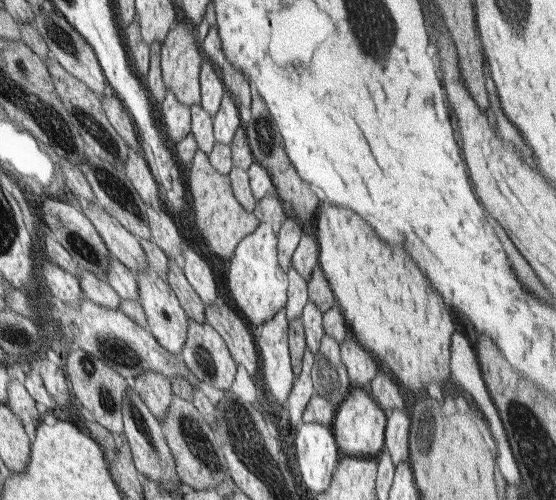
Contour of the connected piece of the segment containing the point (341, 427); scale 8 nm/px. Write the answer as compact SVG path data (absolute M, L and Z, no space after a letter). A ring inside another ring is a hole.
M355 386L339 404L332 429L341 455L344 457L377 458L384 449L387 412L373 399L368 387Z

